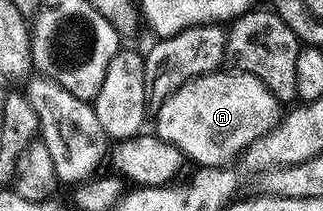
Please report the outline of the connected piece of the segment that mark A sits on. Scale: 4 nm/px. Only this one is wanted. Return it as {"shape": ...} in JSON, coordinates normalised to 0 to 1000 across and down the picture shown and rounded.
{"shape":[[[697,322],[681,341],[594,370],[529,455],[517,455],[511,488],[483,507],[480,536],[486,536],[486,602],[480,602],[486,649],[554,701],[588,773],[610,768],[604,777],[613,791],[706,791],[721,768],[715,763],[721,744],[731,754],[746,739],[783,668],[802,664],[873,573],[876,502],[789,360],[743,346],[721,322]]]}

